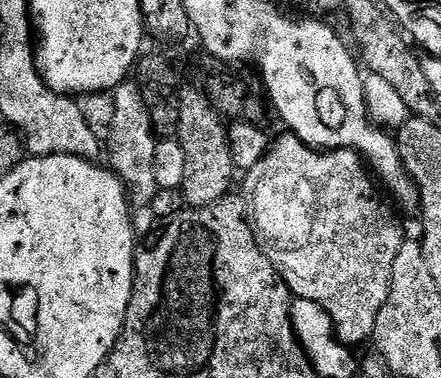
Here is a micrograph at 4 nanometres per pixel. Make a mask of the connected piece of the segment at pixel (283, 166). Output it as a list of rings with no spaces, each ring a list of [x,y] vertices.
[[[288,131],[285,132],[285,134],[285,137],[280,137],[277,141],[275,138],[275,140],[271,142],[268,154],[265,155],[256,166],[247,170],[246,177],[248,177],[249,183],[252,184],[250,220],[257,234],[263,238],[266,245],[266,240],[268,240],[269,246],[267,245],[267,248],[275,254],[274,260],[276,262],[276,268],[280,270],[284,281],[288,284],[288,289],[291,290],[293,298],[310,299],[314,303],[322,305],[327,312],[335,316],[339,317],[339,315],[344,315],[346,322],[354,323],[354,337],[356,340],[360,341],[365,336],[371,338],[376,332],[378,315],[390,295],[394,259],[398,259],[398,251],[402,251],[406,240],[404,229],[400,226],[400,221],[396,218],[395,211],[380,198],[380,193],[376,190],[377,182],[374,180],[369,166],[355,149],[314,149],[302,139],[296,137],[295,133]]]

